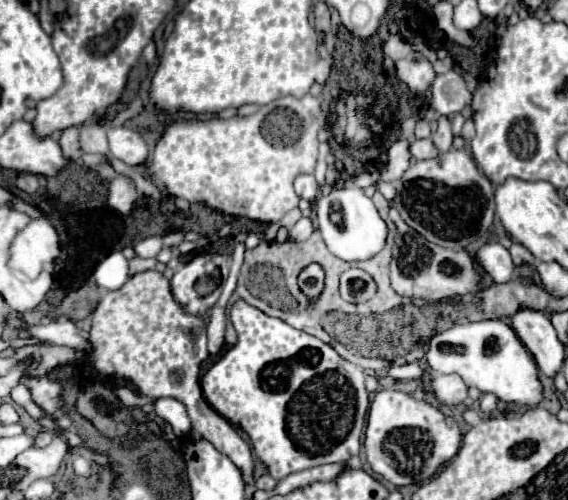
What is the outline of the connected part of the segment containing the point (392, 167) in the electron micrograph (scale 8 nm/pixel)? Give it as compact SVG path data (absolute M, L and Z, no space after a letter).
M397 140L391 148L389 148L389 160L387 160L387 168L379 174L379 182L393 182L399 180L399 176L403 176L403 172L409 166L409 142L407 140Z

